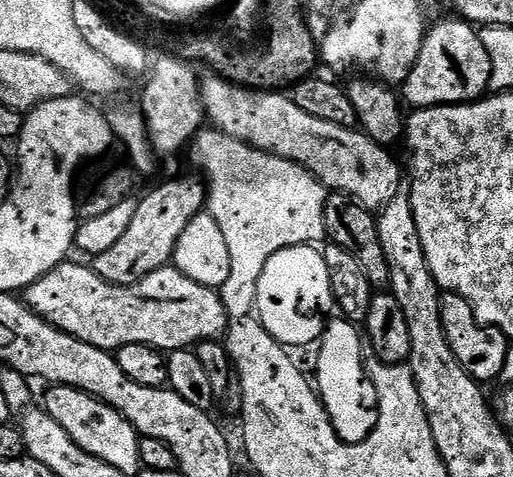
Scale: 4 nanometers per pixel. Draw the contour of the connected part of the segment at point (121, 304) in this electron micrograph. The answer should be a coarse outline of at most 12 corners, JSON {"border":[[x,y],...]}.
{"border":[[66,262],[32,312],[106,350],[221,340],[220,291],[175,266],[104,280]]}

